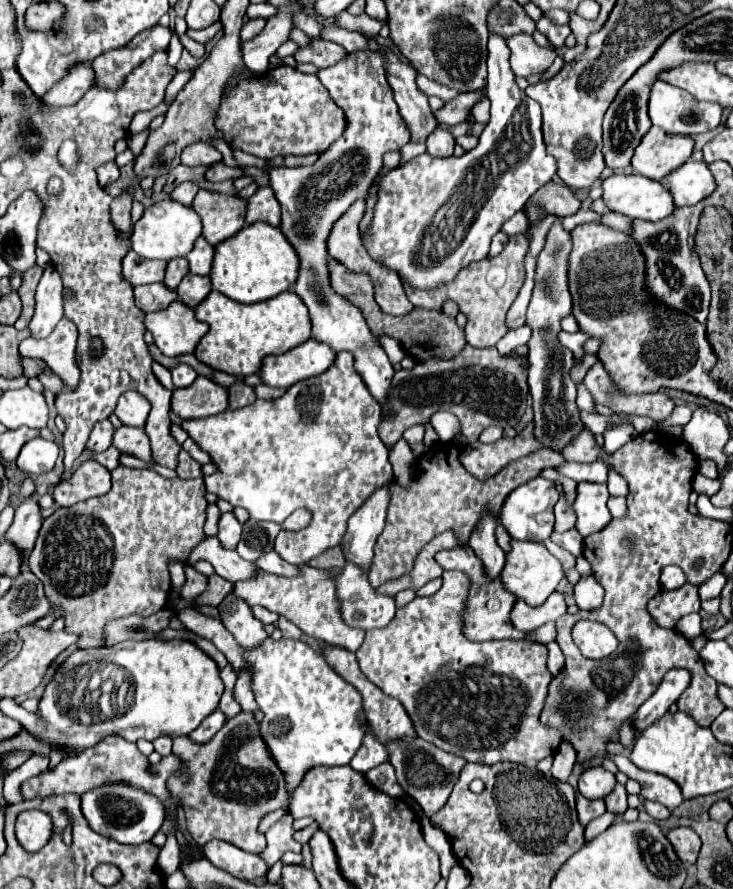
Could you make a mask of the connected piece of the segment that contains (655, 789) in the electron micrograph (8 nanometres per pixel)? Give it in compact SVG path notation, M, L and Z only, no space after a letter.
M606 754L606 758L610 758L616 766L624 766L624 772L628 774L628 778L634 778L634 780L640 782L640 786L642 786L640 796L644 800L652 800L652 802L664 804L670 810L674 810L676 806L680 806L680 802L684 800L682 794L680 794L678 784L672 782L672 780L668 780L666 776L636 768L630 762L630 758L624 756L624 754Z

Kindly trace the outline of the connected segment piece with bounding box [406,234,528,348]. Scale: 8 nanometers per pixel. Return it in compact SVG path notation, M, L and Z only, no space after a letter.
M528 234L510 236L510 242L506 244L506 248L500 256L496 256L492 260L482 260L478 264L470 264L470 268L464 268L458 274L458 280L454 280L454 284L448 284L446 288L438 288L438 292L418 292L412 288L406 288L408 300L418 308L428 308L428 310L442 310L446 300L456 302L460 306L460 312L468 318L468 322L466 322L468 344L472 344L476 348L496 346L496 342L508 332L504 318L524 284L526 252L528 252Z

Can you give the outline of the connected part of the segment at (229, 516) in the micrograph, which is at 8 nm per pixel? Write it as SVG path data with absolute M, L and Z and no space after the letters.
M224 512L218 520L218 540L222 542L222 546L236 548L240 540L240 532L242 532L242 526L236 520L236 516L232 512Z

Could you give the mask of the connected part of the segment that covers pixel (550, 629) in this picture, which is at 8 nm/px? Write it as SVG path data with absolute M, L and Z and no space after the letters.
M544 624L542 628L534 630L534 636L526 636L528 640L534 640L534 642L542 642L542 644L548 644L552 640L556 640L556 626L554 624Z

